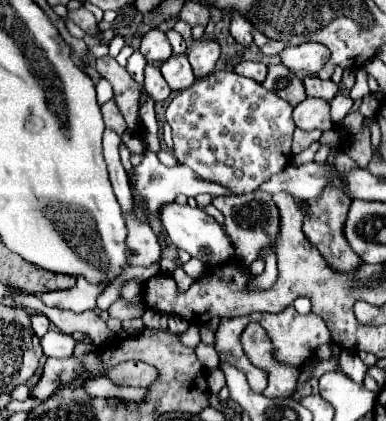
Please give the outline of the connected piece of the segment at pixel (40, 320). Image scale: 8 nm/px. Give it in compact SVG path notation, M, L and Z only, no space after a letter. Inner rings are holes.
M32 314L32 330L38 338L42 338L50 328L50 320L44 314Z

